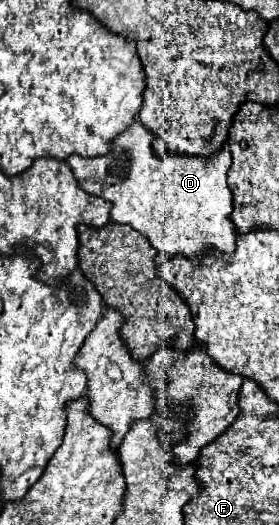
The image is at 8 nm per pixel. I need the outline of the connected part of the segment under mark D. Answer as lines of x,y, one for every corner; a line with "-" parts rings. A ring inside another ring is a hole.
135,120
113,142
115,148
111,154
97,158
69,156
67,164
85,192
113,204
111,220
115,224
129,224
149,240
157,250
157,264
185,256
199,266
211,250
231,254
237,234
229,218
233,212
233,198
227,186
227,170
231,166
229,150
217,152
211,160
181,154
159,158
153,140
155,136

